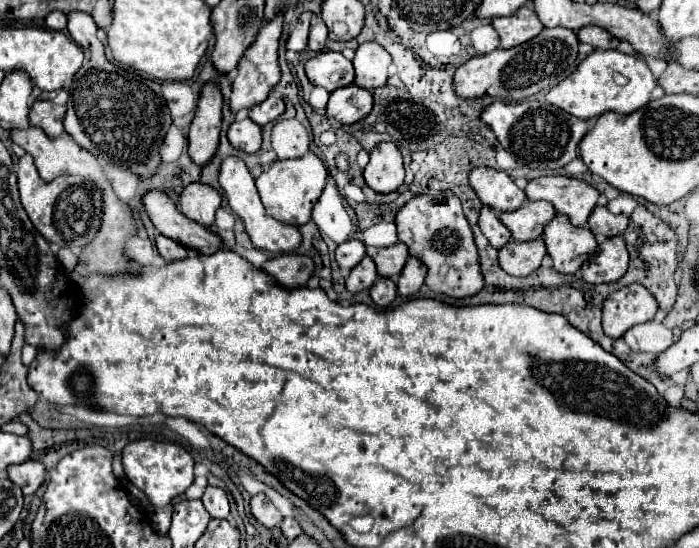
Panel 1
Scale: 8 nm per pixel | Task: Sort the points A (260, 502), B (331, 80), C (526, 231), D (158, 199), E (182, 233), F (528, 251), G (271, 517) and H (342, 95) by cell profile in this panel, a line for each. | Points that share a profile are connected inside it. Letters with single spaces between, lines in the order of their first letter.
A G
B
C
D E
F
H

